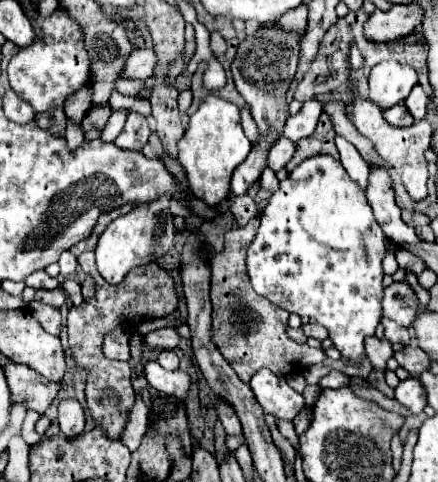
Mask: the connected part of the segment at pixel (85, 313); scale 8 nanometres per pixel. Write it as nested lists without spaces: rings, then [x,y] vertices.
[[[85,251],[77,257],[83,273],[91,275],[95,281],[95,295],[85,301],[81,307],[73,307],[67,317],[67,333],[69,345],[73,351],[73,359],[77,365],[89,371],[87,379],[87,407],[95,419],[95,425],[103,427],[109,433],[109,439],[121,439],[121,431],[127,421],[127,409],[135,403],[135,391],[131,387],[131,367],[123,361],[111,361],[103,355],[101,343],[103,337],[119,325],[139,325],[145,319],[161,319],[175,311],[177,293],[175,285],[159,265],[149,263],[135,267],[127,273],[127,277],[119,285],[109,285],[99,271],[95,269],[93,251]]]

